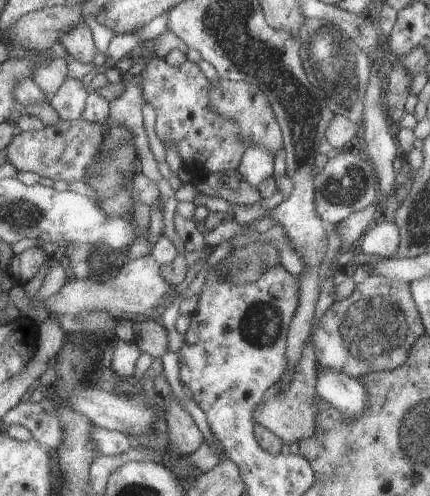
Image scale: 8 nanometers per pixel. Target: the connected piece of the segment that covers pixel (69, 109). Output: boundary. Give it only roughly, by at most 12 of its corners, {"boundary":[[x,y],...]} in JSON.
{"boundary":[[68,77],[51,103],[64,121],[83,118],[91,90]]}

